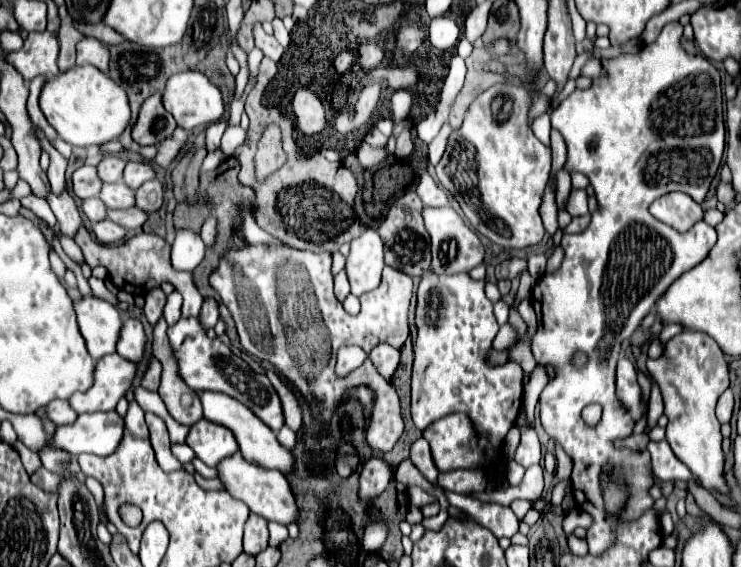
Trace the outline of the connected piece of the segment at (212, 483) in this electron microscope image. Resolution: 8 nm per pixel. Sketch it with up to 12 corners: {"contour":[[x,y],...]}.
{"contour":[[195,475],[195,481],[205,491],[225,491],[221,481],[203,479]]}

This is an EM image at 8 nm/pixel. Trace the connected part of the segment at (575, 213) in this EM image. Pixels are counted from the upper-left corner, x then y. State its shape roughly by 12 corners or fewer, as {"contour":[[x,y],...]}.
{"contour":[[571,191],[567,213],[571,217],[587,215],[587,193]]}

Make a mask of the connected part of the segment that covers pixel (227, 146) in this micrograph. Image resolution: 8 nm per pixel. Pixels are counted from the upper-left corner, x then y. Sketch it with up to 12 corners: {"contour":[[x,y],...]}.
{"contour":[[239,125],[227,127],[221,151],[231,157],[247,133]]}

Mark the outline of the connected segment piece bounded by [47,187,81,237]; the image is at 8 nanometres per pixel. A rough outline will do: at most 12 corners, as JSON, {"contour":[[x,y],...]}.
{"contour":[[69,189],[53,191],[47,203],[53,209],[59,231],[73,237],[81,225],[77,203]]}

